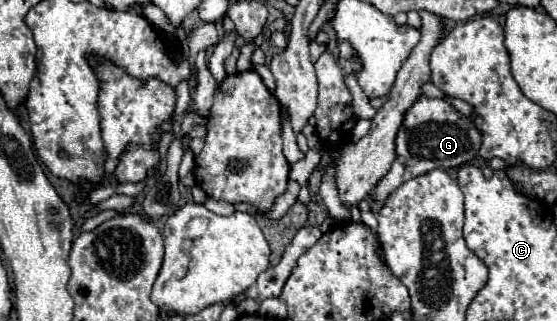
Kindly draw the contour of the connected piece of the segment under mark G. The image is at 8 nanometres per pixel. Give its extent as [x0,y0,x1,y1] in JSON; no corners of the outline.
[371,96,481,212]

